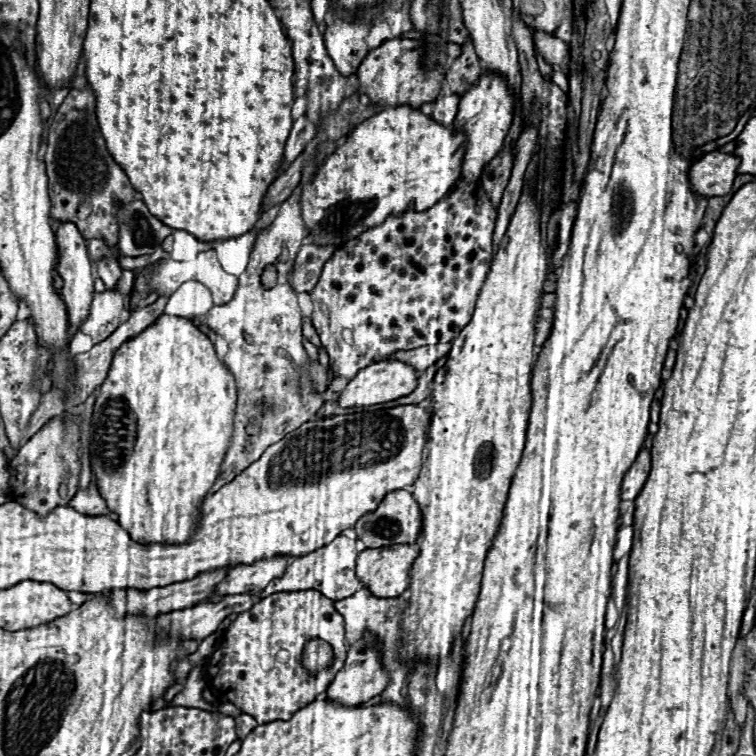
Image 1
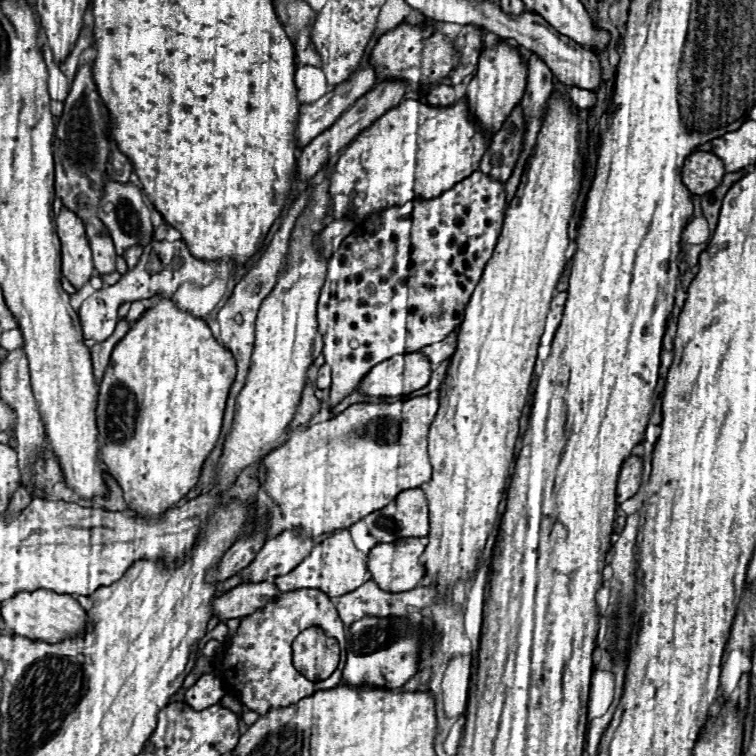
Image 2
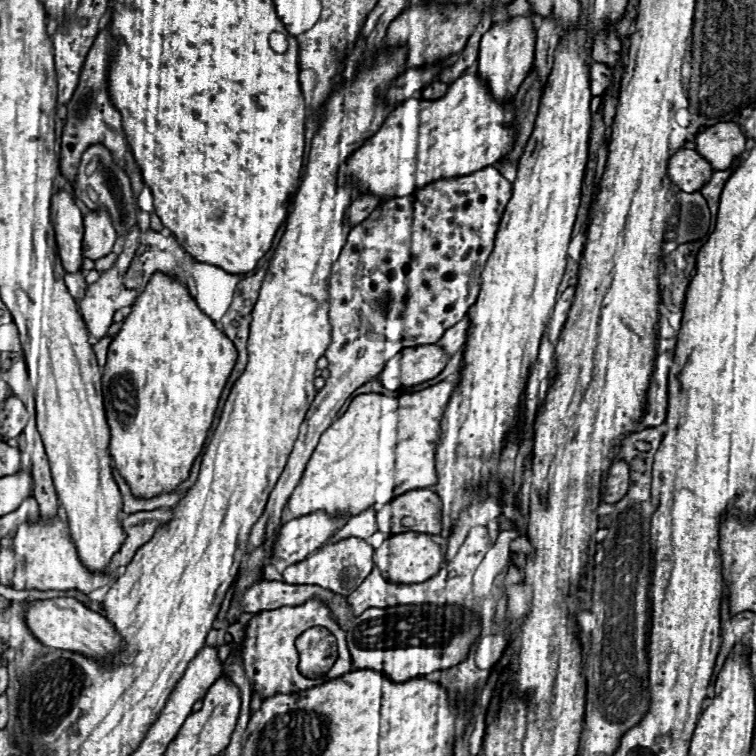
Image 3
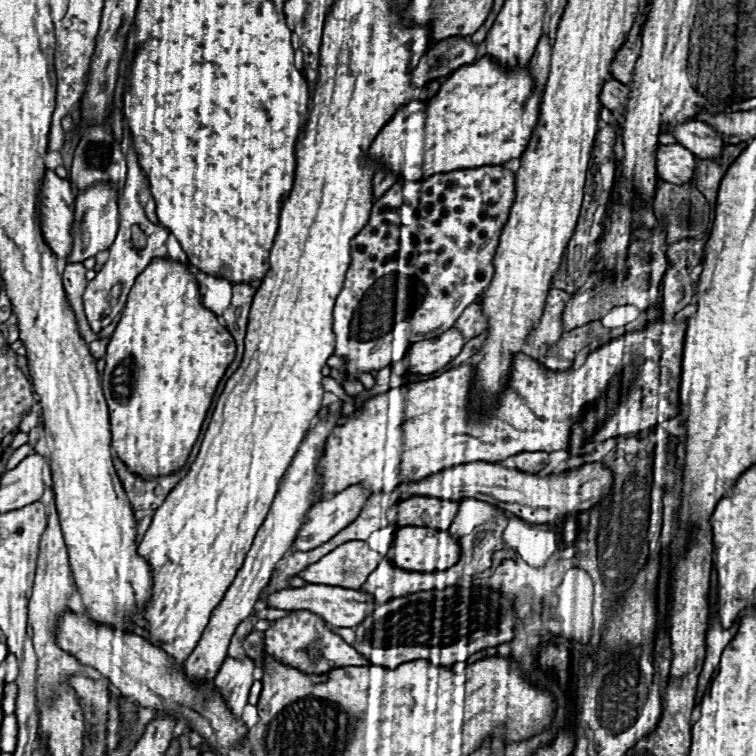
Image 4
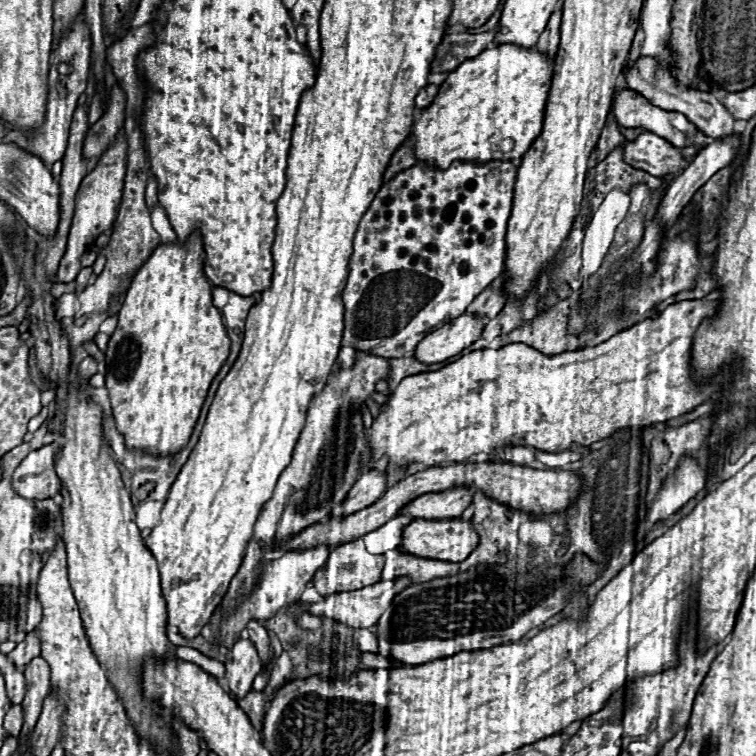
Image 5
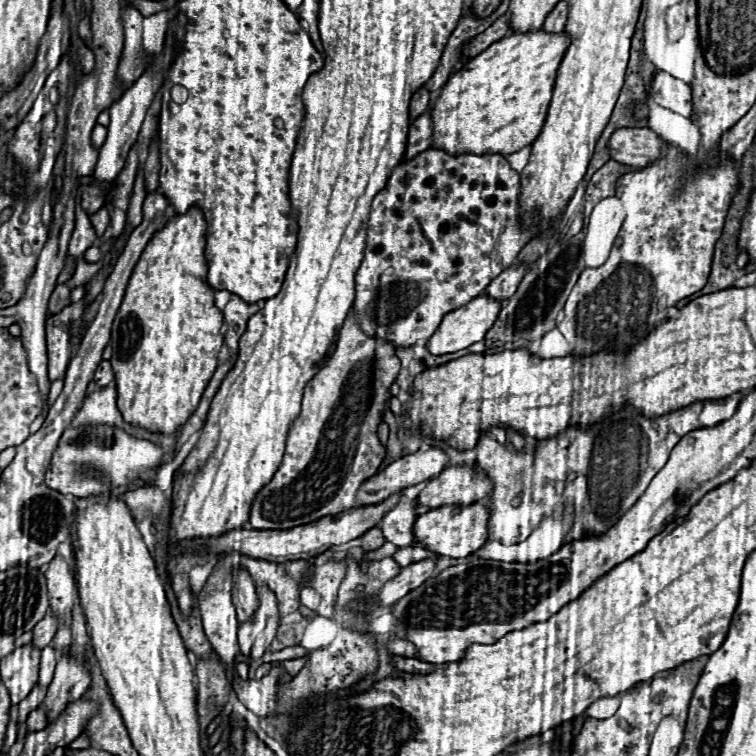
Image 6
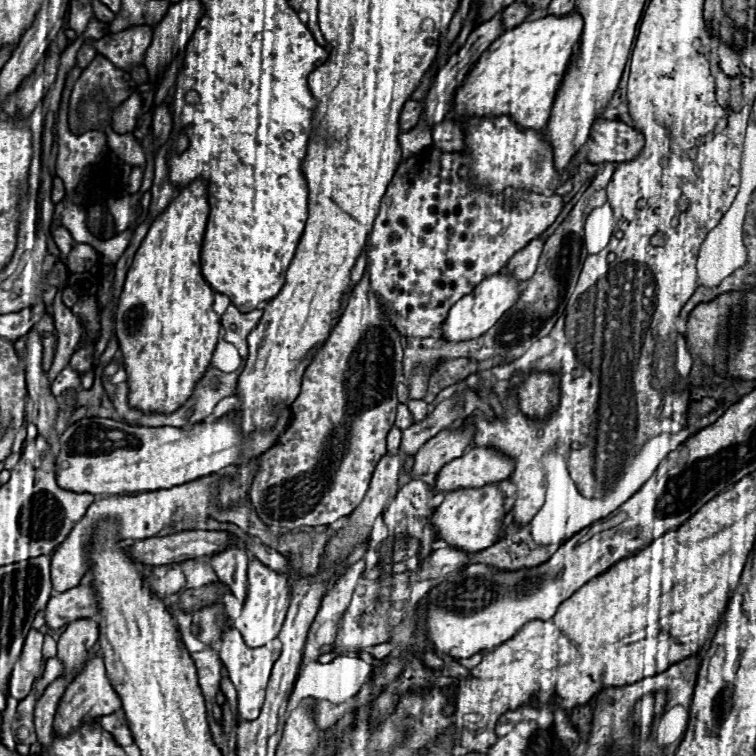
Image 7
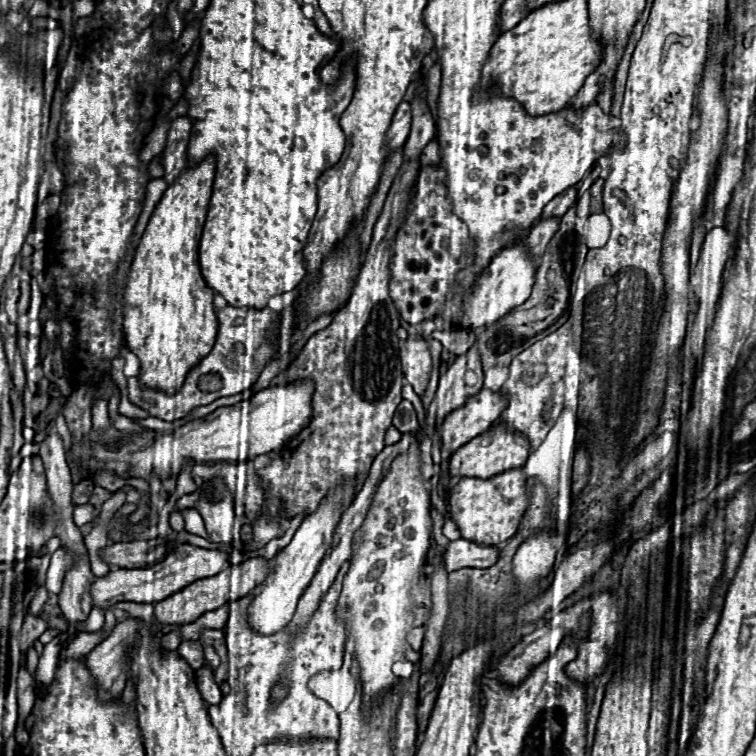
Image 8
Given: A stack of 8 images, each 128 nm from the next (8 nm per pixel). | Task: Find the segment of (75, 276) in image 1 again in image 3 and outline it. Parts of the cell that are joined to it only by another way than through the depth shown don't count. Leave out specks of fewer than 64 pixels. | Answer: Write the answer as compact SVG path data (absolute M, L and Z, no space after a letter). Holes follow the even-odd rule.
M58 190L52 200L52 224L58 242L58 254L66 272L74 274L82 270L84 252L84 224L80 220L80 208L70 192Z

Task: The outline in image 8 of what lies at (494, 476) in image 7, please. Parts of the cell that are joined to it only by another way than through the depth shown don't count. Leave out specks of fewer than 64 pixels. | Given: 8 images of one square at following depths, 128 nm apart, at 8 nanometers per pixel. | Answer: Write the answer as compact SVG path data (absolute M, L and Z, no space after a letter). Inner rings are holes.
M494 424L484 434L476 436L474 440L470 440L468 444L464 444L460 450L456 450L450 458L450 476L458 476L458 478L492 478L504 470L512 470L512 468L520 468L524 466L526 458L530 452L530 444L522 434L516 434L512 430L508 430L506 426ZM484 440L490 440L490 444L484 444Z

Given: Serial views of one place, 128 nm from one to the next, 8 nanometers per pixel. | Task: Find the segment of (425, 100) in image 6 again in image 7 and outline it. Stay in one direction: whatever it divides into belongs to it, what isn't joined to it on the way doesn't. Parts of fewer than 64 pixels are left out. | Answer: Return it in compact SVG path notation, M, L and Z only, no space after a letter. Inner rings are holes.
M408 100L406 106L404 106L404 110L402 110L402 116L400 116L400 128L402 128L402 132L412 130L412 128L418 124L420 114L422 114L422 106L420 106L420 102L416 102L416 100Z

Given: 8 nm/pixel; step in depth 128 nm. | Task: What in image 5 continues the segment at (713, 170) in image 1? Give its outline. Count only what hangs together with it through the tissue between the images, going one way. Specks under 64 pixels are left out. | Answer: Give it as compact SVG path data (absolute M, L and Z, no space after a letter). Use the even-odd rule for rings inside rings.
M644 132L636 140L628 142L624 148L624 160L634 168L646 170L658 178L668 174L678 176L684 170L684 158L680 150L652 132Z

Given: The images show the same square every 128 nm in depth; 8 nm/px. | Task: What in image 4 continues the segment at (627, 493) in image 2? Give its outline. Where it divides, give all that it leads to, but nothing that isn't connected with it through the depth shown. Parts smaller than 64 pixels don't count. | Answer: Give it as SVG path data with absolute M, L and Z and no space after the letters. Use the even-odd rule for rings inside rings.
M472 462L472 464L452 466L420 482L408 484L402 498L408 496L434 496L444 500L474 498L474 500L490 502L502 510L508 510L526 522L546 524L546 522L556 522L560 516L596 506L598 502L602 502L602 498L606 498L612 492L612 486L614 486L614 472L608 470L602 462L584 464L574 472L546 474L546 476L534 476L490 462Z

